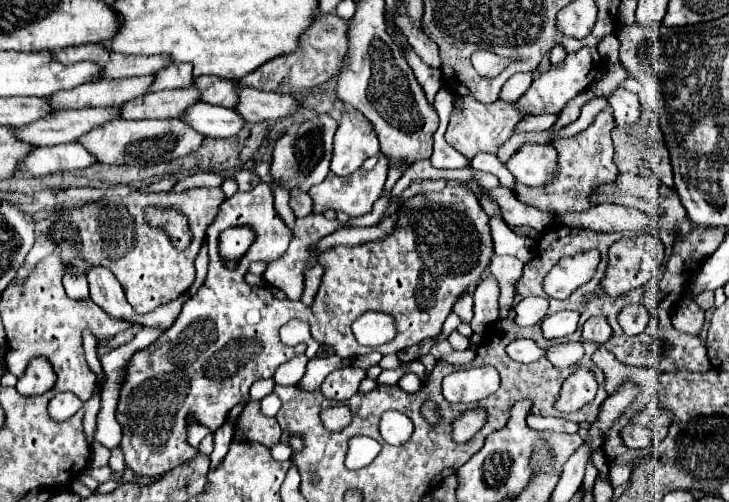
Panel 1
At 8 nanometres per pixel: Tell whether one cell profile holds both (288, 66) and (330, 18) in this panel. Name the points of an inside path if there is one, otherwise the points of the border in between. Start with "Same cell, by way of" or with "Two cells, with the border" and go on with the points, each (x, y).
Same cell, by way of (306, 47)

